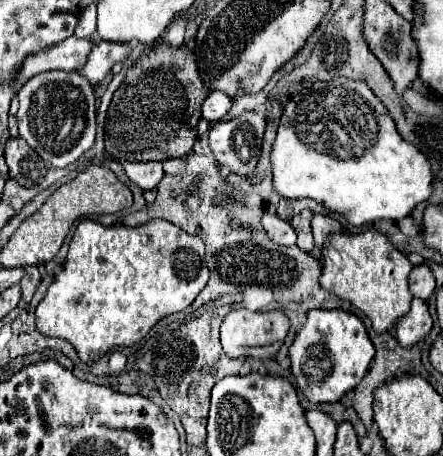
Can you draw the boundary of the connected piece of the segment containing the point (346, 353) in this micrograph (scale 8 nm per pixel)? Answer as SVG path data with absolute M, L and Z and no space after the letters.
M309 311L303 329L289 347L291 373L309 403L335 403L353 391L367 373L375 347L359 317L347 311Z

